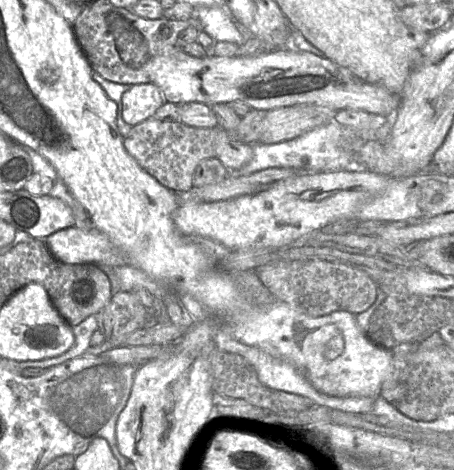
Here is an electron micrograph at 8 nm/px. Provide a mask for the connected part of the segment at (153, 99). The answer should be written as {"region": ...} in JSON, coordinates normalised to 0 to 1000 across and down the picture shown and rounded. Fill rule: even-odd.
{"region":[[[337,177],[286,183],[269,211],[269,251],[289,268],[333,251],[366,215],[355,191]]]}

